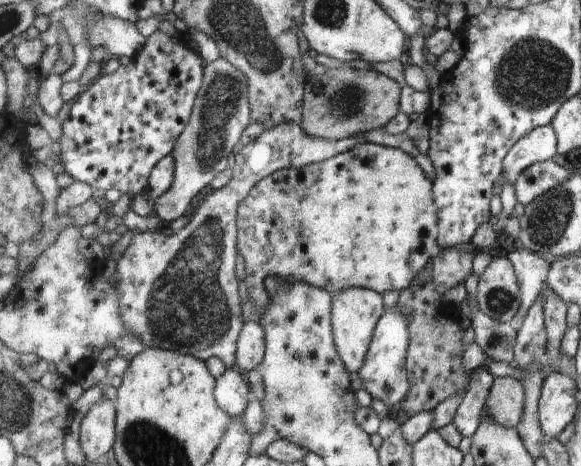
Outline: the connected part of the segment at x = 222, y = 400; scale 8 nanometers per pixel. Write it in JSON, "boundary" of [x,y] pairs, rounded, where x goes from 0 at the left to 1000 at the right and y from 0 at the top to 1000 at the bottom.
{"boundary":[[[389,792],[373,811],[368,850],[373,852],[373,867],[387,878],[399,899],[415,893],[432,852],[435,852],[423,805],[401,792]]]}

